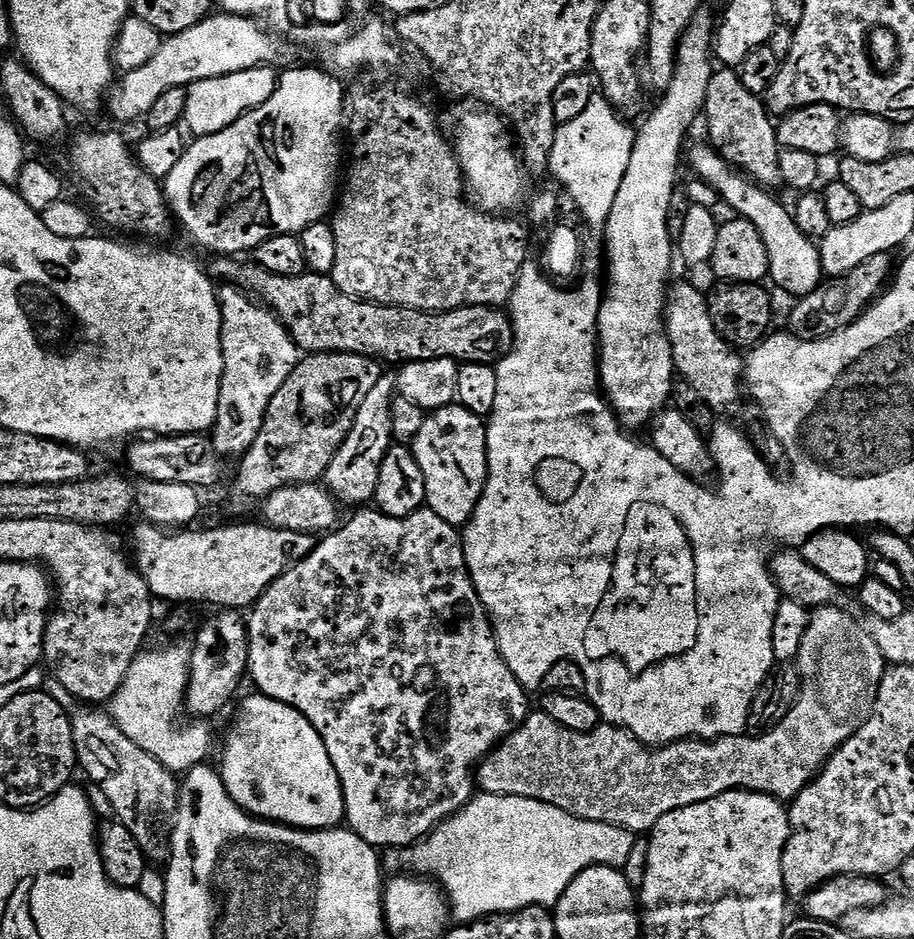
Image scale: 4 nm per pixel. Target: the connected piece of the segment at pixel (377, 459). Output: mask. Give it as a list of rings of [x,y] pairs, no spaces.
[[[377,377],[374,388],[362,402],[350,431],[324,473],[325,489],[341,505],[356,508],[369,503],[375,494],[379,470],[392,444],[391,411],[396,396],[395,377]]]

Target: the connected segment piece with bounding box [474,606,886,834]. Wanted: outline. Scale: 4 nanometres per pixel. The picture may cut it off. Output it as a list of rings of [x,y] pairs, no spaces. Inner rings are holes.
[[[825,606],[817,608],[809,615],[808,625],[806,626],[806,634],[802,634],[802,644],[798,650],[794,661],[794,667],[800,673],[800,692],[796,696],[796,705],[793,706],[782,718],[782,722],[776,727],[767,729],[763,734],[756,734],[751,740],[748,734],[742,736],[723,736],[717,740],[680,740],[676,744],[666,744],[663,746],[652,747],[643,744],[641,740],[635,736],[624,732],[620,728],[613,728],[610,724],[600,723],[597,728],[589,732],[574,732],[566,730],[562,726],[558,726],[558,722],[554,722],[554,718],[550,718],[547,714],[539,710],[529,711],[519,728],[501,740],[483,760],[480,761],[474,772],[474,780],[478,785],[481,793],[490,796],[513,796],[514,798],[530,798],[538,802],[546,802],[550,806],[558,806],[558,810],[566,810],[570,814],[574,814],[583,820],[590,822],[602,822],[603,824],[613,824],[619,828],[625,828],[627,832],[633,834],[651,833],[652,828],[658,822],[658,818],[662,818],[666,814],[670,814],[679,808],[686,806],[694,806],[698,802],[706,802],[710,798],[718,798],[724,792],[761,792],[767,796],[773,796],[781,802],[791,802],[807,784],[814,778],[824,763],[829,760],[840,747],[843,746],[848,739],[853,736],[864,725],[864,721],[872,715],[872,707],[876,701],[876,695],[880,689],[880,683],[886,671],[886,662],[882,658],[882,654],[878,650],[878,646],[873,642],[871,636],[863,627],[859,628],[846,613],[840,609],[840,606]]]

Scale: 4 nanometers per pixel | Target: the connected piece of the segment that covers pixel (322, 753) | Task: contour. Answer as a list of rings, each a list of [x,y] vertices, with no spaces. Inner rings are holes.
[[[251,694],[239,701],[236,728],[224,740],[220,779],[237,807],[261,820],[301,830],[327,830],[344,820],[344,799],[338,774],[322,738],[289,704]]]

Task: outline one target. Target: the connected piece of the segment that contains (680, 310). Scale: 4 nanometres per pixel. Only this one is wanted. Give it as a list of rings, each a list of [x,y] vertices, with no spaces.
[[[682,282],[682,284],[673,283],[671,285],[670,291],[668,293],[668,298],[666,301],[666,307],[664,309],[664,331],[668,337],[668,345],[672,348],[672,362],[677,373],[680,372],[684,375],[684,380],[709,404],[712,408],[732,408],[736,404],[736,399],[739,398],[740,392],[742,396],[742,360],[741,357],[736,357],[737,353],[733,350],[731,345],[725,343],[723,339],[716,333],[716,327],[714,326],[710,314],[708,313],[708,301],[706,299],[705,293],[694,290],[693,286],[689,282]]]

